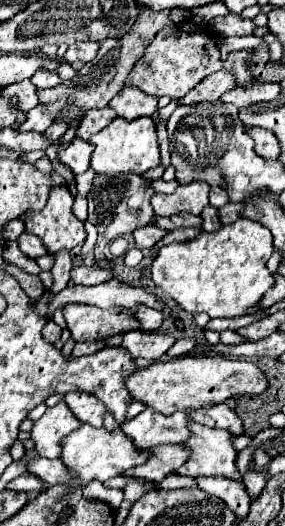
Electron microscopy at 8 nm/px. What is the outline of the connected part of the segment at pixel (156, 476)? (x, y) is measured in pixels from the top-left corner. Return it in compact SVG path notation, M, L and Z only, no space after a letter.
M158 445L146 449L150 453L148 461L144 465L138 465L136 469L128 469L122 473L122 477L138 477L152 483L160 483L166 475L174 473L176 467L184 465L188 459L188 449L184 445Z

